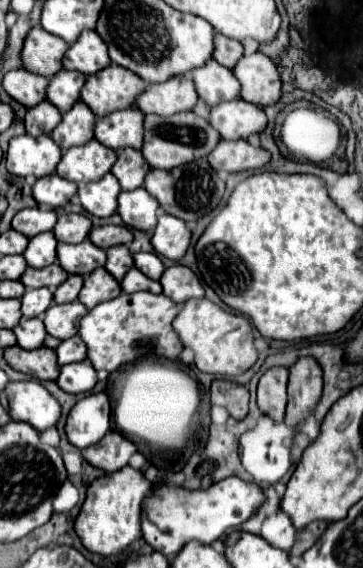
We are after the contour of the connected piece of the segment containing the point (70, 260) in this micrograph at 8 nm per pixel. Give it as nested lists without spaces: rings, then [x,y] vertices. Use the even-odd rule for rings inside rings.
[[[88,240],[80,244],[58,244],[58,262],[68,274],[88,276],[106,264],[106,252]]]

